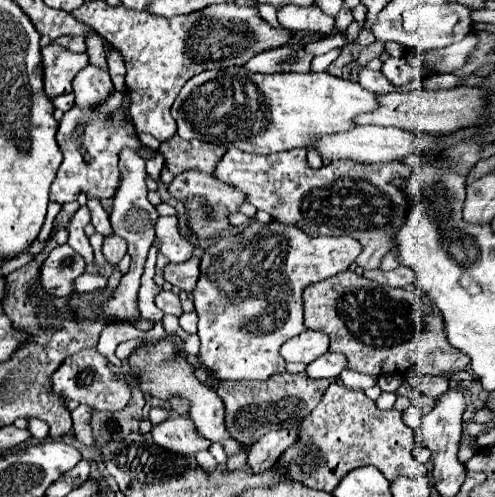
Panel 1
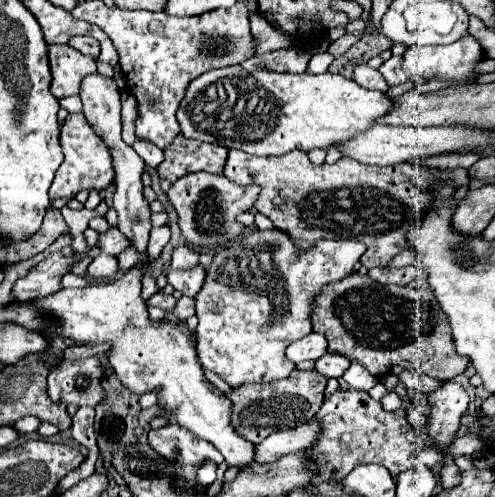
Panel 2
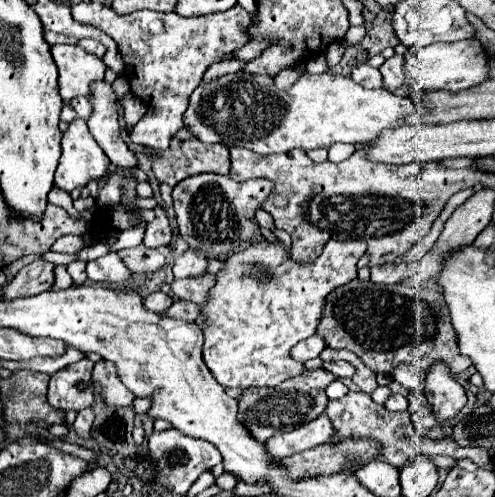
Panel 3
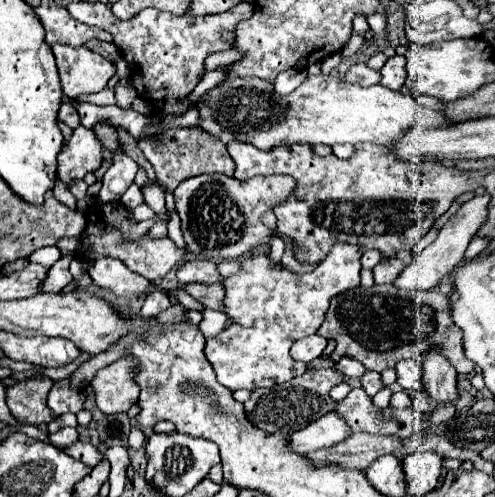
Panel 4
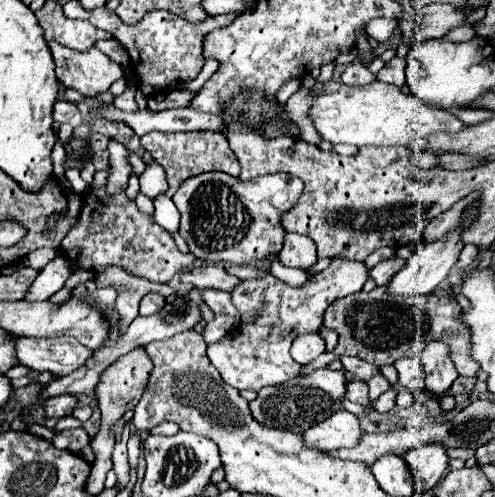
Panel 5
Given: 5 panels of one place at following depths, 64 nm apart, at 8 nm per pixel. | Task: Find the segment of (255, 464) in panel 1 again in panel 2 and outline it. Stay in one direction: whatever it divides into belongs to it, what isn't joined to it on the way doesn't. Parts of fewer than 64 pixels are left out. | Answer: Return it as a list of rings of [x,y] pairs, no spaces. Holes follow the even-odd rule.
[[[316,420],[300,424],[292,430],[272,432],[272,436],[268,436],[264,442],[260,442],[256,446],[256,462],[260,462],[260,464],[276,462],[278,458],[282,458],[290,452],[306,450],[316,442],[316,438],[320,434],[322,434],[322,424],[318,424]]]

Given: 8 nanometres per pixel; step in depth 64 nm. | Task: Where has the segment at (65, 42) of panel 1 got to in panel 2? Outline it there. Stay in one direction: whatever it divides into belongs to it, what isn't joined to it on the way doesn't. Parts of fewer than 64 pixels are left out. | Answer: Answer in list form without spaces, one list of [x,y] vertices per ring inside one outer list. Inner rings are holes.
[[[74,36],[70,40],[70,46],[76,46],[82,54],[90,54],[94,58],[98,58],[100,54],[100,44],[92,36]]]

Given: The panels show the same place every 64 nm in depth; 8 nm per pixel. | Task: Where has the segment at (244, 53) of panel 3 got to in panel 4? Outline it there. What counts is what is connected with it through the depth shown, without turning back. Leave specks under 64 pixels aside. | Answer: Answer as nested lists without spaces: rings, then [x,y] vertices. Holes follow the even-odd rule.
[[[234,49],[213,53],[205,60],[204,74],[208,71],[217,69],[218,67],[230,65],[241,58],[242,52]]]

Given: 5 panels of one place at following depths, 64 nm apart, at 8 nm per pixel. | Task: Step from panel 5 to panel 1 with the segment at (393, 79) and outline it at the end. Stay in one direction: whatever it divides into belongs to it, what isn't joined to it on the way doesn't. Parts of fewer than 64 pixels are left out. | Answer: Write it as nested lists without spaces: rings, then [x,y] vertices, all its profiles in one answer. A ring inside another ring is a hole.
[[[388,58],[382,66],[382,74],[394,86],[402,86],[402,84],[410,82],[410,64],[404,58]]]

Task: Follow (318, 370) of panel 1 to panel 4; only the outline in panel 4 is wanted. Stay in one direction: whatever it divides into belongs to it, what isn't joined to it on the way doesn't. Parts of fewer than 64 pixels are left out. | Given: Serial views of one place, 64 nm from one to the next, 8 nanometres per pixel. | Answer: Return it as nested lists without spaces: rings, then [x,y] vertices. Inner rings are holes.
[[[342,358],[340,362],[336,362],[336,370],[340,370],[344,376],[354,376],[354,378],[362,378],[368,372],[368,368],[364,364],[360,364],[352,358]]]

